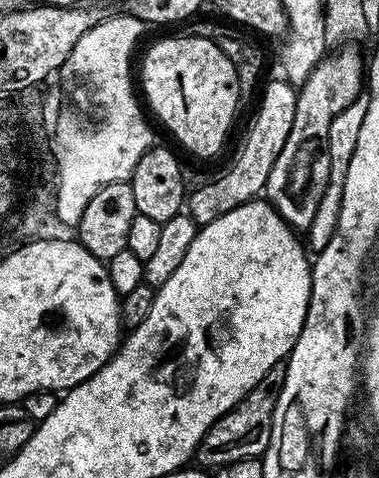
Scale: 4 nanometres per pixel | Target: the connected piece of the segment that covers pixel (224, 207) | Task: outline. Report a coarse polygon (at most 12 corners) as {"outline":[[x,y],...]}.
{"outline":[[272,82],[221,178],[186,198],[197,227],[259,199],[290,136],[297,91]]}

